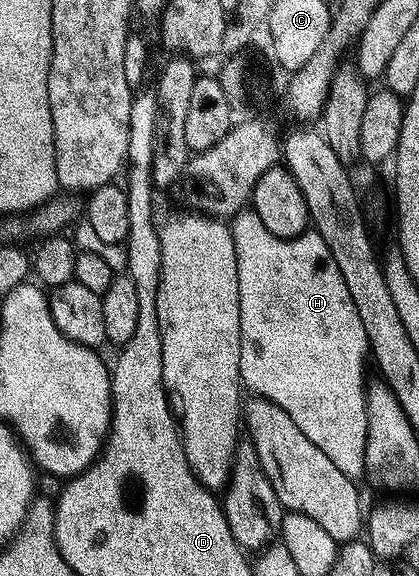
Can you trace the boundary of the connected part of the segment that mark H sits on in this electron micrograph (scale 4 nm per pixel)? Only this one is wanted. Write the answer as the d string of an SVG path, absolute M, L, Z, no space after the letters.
M244 209L230 220L231 237L233 249L237 259L237 285L239 286L239 312L241 313L241 365L239 366L239 377L244 388L251 390L252 396L260 399L273 401L289 417L293 417L293 425L341 469L349 478L358 480L363 475L363 462L365 461L365 433L367 432L367 393L365 390L365 378L363 379L363 366L369 363L369 348L365 329L361 325L359 311L353 305L353 297L349 297L349 289L345 289L345 281L341 277L341 269L337 269L337 261L329 253L329 245L325 245L319 234L314 231L306 231L297 236L296 239L278 239L269 233L261 223L261 218L252 209Z

